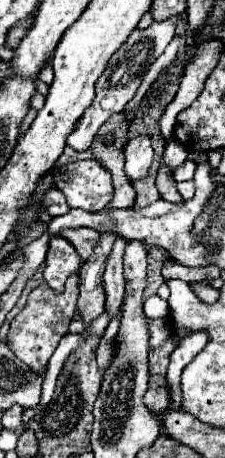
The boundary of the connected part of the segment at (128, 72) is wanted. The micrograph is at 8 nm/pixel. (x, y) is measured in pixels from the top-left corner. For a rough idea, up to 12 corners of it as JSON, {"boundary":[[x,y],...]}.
{"boundary":[[176,19],[134,29],[96,83],[68,135],[86,151],[104,121],[122,113],[148,67],[174,37]]}

